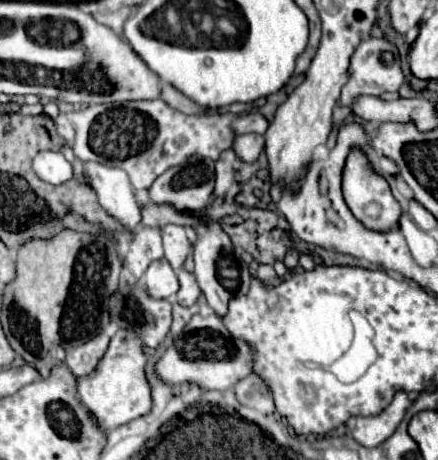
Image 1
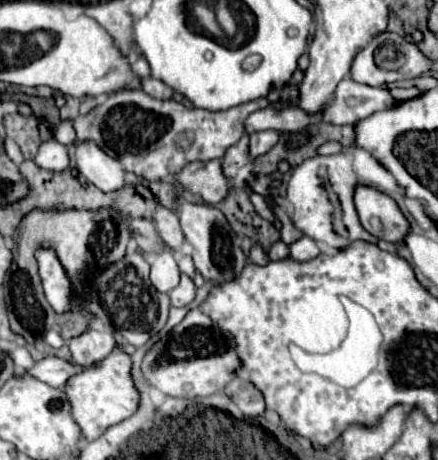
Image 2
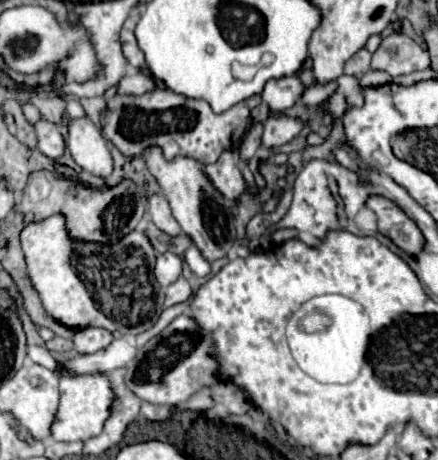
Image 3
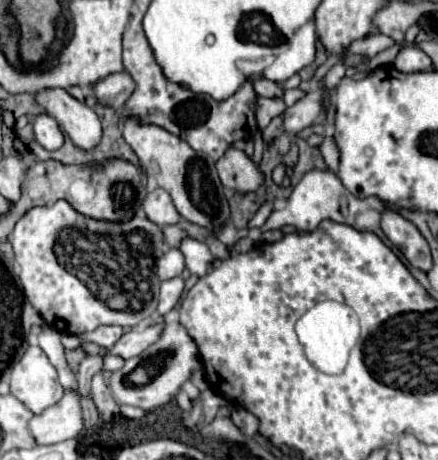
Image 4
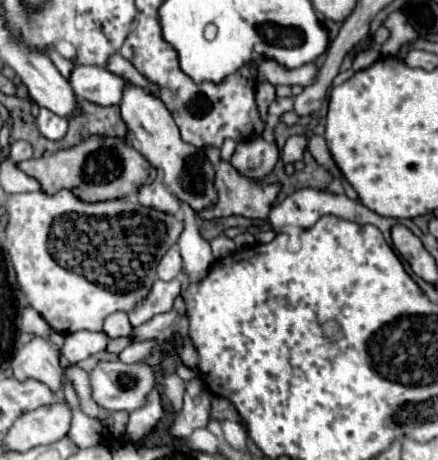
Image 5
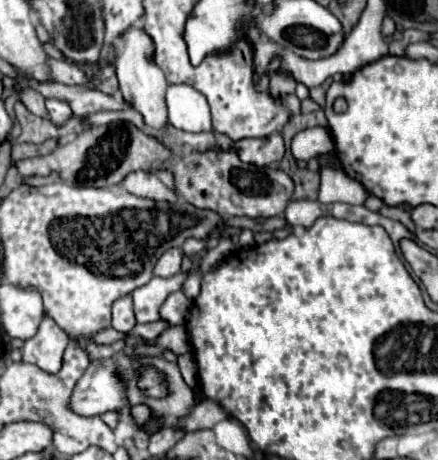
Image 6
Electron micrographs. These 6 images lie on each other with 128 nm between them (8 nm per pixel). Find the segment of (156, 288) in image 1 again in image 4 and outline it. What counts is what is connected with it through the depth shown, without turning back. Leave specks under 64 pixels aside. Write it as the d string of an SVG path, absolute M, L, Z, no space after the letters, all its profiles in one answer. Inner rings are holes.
M168 250L160 260L158 260L158 278L160 280L170 280L180 276L184 270L184 256L180 250Z

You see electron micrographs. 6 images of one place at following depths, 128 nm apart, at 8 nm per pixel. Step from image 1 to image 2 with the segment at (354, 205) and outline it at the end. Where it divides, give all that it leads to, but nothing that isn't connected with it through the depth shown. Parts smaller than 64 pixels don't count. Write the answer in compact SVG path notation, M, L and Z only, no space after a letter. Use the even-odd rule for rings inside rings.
M356 186L354 204L362 226L380 240L402 242L408 234L408 220L402 216L398 204L370 186Z

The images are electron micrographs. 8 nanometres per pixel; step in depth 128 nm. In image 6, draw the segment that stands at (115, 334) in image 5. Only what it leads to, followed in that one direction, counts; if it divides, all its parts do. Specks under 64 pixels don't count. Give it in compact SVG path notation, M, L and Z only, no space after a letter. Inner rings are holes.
M124 296L114 302L112 306L112 328L126 334L136 324L134 312L132 312L132 298Z

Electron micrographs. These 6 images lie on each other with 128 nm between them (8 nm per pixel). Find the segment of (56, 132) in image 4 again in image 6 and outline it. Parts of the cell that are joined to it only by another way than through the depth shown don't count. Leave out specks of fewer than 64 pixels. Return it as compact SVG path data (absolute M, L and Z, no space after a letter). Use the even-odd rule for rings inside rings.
M54 98L46 100L46 110L48 110L48 118L54 126L64 126L68 122L68 118L72 116L70 106L66 102L54 100Z

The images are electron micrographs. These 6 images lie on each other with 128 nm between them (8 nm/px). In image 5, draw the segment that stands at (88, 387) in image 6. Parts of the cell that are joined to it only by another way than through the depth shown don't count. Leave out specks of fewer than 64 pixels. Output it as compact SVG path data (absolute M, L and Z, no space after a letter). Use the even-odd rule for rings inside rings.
M120 360L114 362L100 362L92 372L90 372L90 382L92 382L92 392L94 400L98 402L100 408L104 410L138 410L146 404L148 394L152 388L158 384L158 374L154 366L150 366L146 360L140 360L136 364L122 364Z

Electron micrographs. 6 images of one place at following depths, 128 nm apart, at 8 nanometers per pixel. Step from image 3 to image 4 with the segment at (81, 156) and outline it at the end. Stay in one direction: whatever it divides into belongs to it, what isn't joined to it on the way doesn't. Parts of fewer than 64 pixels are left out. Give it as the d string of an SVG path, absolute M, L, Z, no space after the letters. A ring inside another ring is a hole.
M44 90L36 98L58 120L76 148L92 150L100 144L102 124L92 108L74 100L66 90Z

